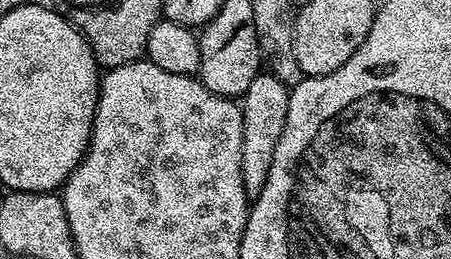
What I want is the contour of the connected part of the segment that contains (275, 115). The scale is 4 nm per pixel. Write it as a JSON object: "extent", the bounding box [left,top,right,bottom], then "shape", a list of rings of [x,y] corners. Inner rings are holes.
{"extent":[239,71,290,199],"shape":[[[262,71],[255,79],[251,79],[251,87],[247,87],[245,96],[240,98],[239,104],[243,115],[243,187],[250,199],[258,197],[267,183],[271,159],[275,159],[275,146],[279,143],[279,135],[283,135],[283,123],[287,123],[289,91],[290,86],[280,82],[275,75]]]}

